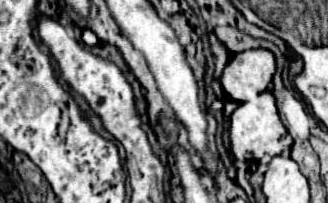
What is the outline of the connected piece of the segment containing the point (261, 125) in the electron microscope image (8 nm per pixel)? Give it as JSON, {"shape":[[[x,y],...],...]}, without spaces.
{"shape":[[[262,92],[258,98],[240,104],[230,116],[228,134],[230,134],[230,152],[240,162],[260,160],[266,154],[280,156],[286,148],[292,146],[292,136],[286,132],[280,116],[278,116],[272,92]]]}

